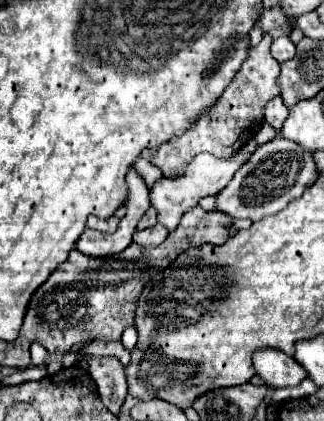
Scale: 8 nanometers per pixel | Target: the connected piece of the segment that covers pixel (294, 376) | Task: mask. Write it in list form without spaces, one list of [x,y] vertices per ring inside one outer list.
[[[257,349],[253,353],[253,367],[255,375],[263,379],[271,389],[293,387],[307,377],[307,373],[303,373],[303,367],[279,349]]]

